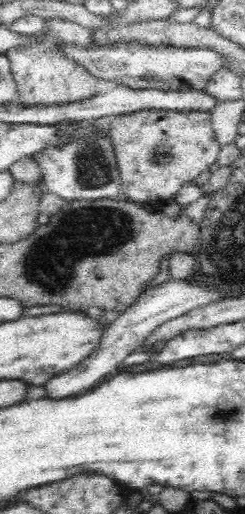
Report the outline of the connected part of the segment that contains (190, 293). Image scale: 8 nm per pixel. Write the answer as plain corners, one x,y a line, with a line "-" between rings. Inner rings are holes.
171,279
156,287
144,290
144,293
138,295
130,307
126,307
112,323
102,328
96,347
79,365
76,365
71,371
57,375
52,381
46,383
45,388
49,396
60,399
84,394
95,384
101,382
104,375
112,373
118,365
121,365
123,359
133,353
140,345
140,341
153,329
168,320
184,315
186,311
190,311
198,305
206,305
223,298
219,290
210,290
205,285
190,284
185,280

